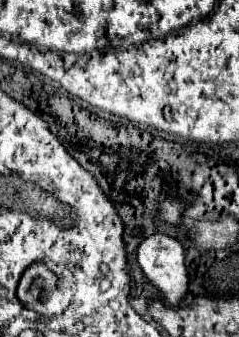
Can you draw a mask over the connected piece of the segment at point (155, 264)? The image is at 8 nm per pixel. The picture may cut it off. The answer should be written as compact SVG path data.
M157 232L137 250L139 266L169 306L177 306L189 292L185 254L179 240Z

